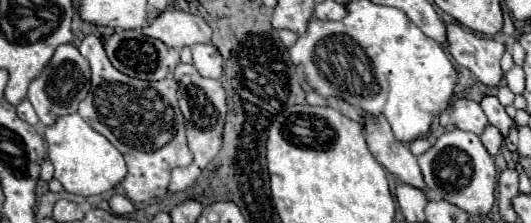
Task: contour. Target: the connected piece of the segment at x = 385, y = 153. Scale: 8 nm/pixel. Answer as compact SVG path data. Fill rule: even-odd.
M381 116L367 118L365 138L371 154L385 170L389 170L399 182L419 188L421 192L427 194L427 186L417 164L417 158L411 154L407 144L395 140L387 120L381 120Z

